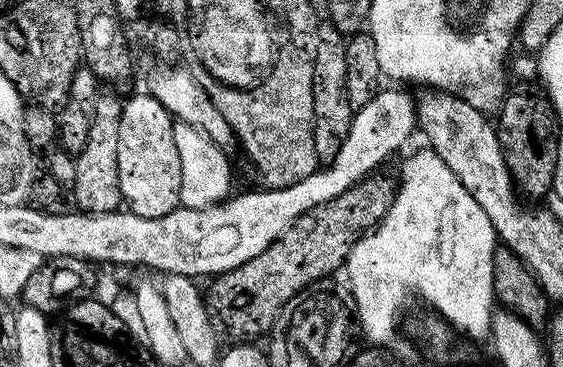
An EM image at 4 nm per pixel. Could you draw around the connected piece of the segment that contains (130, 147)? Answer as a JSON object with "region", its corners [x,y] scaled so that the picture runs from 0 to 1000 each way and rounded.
{"region":[[[263,251],[218,275],[211,346],[211,471],[217,542],[229,575],[256,594],[284,594],[321,559],[320,422],[306,313]]]}

